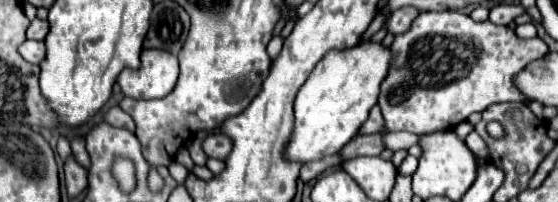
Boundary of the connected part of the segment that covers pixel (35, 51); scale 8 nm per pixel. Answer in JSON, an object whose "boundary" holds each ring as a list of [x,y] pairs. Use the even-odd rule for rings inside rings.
{"boundary":[[[26,40],[26,42],[22,42],[20,48],[18,48],[18,52],[30,64],[40,64],[44,60],[44,54],[46,54],[44,42],[38,42],[38,40]]]}

